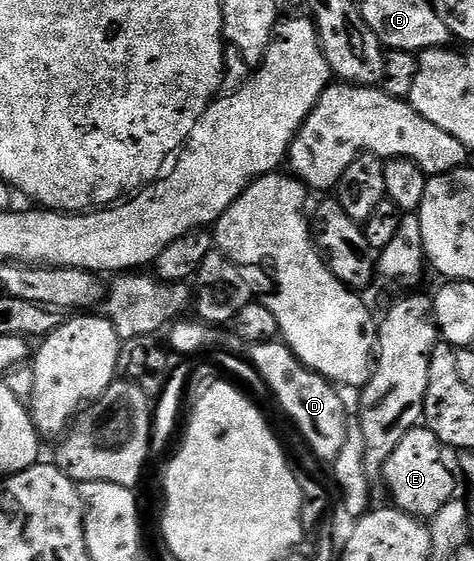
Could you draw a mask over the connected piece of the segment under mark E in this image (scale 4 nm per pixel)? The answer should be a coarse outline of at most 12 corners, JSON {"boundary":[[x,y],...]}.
{"boundary":[[416,426],[382,471],[397,507],[431,520],[453,499],[440,441]]}

